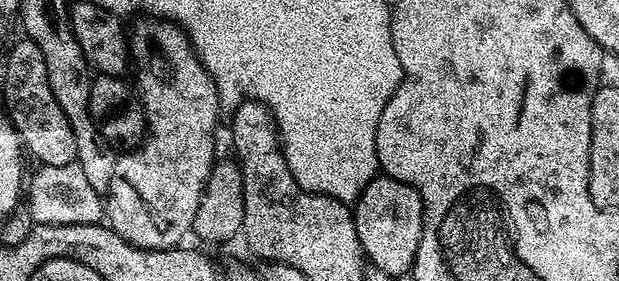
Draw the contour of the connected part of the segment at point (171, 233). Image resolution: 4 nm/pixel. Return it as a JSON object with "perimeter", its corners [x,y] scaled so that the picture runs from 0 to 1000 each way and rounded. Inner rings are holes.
{"perimeter":[[[228,57],[216,78],[221,82],[215,107],[212,93],[207,139],[218,249],[221,235],[218,320],[234,391],[236,466],[226,520],[191,559],[179,626],[179,669],[166,705],[166,776],[187,833],[199,840],[199,854],[213,875],[233,890],[276,890],[291,879],[299,829],[304,836],[310,822],[323,701],[347,580],[344,488],[351,477],[351,416],[360,402],[360,381],[341,270],[312,181],[305,125],[286,82],[246,57]]]}

